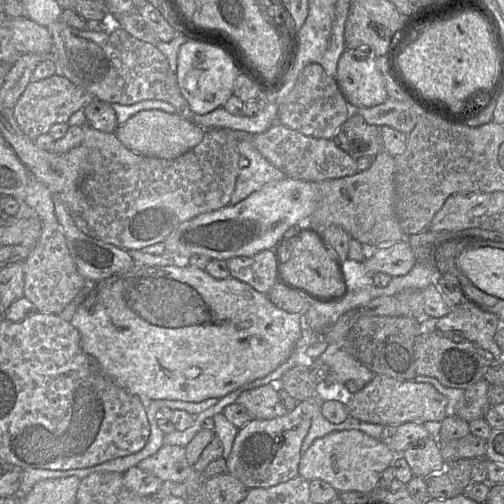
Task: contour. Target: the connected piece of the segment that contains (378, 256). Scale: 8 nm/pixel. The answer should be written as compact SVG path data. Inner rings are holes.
M406 239L391 246L377 248L375 253L363 261L369 275L383 272L392 277L407 274L416 264L416 256Z

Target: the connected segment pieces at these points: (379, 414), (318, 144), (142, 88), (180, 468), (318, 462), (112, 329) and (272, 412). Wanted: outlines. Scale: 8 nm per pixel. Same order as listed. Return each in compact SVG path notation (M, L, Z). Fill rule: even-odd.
M376 374L371 382L357 392L352 393L346 408L350 417L386 426L405 422L442 422L447 416L447 404L447 398L431 384L397 380L385 375Z
M279 122L259 134L234 130L234 139L238 143L250 141L271 164L292 179L318 182L352 176L359 172L356 160L339 148L333 139L305 136Z
M58 20L58 21L50 24L47 28L52 37L52 55L53 55L53 58L57 65L56 74L64 76L72 84L77 85L77 86L85 89L86 91L92 93L93 95L95 95L97 97L98 100L105 101L105 102L111 103L111 104L119 103L122 105L132 105L132 104L135 104L135 103L143 101L143 100L161 100L161 101L168 102L171 105L173 105L178 110L178 114L187 120L192 121L192 116L198 115L198 114L195 114L192 112L192 110L189 107L188 102L182 96L181 91L178 86L176 73L171 71L167 58L154 45L135 38L134 36L130 35L127 31L125 31L122 28L115 28L112 31L80 30L80 29L73 28L73 27L67 25L65 22L63 22L61 20Z
M164 444L154 455L138 464L145 472L161 481L183 482L186 478L201 478L202 475L190 466L185 447Z
M360 430L334 431L316 439L301 456L299 475L307 481L323 480L338 492L356 490L370 493L380 485L383 470L393 463L396 456L381 439Z
M135 265L126 273L112 276L105 280L89 283L82 293L82 300L69 321L81 337L82 349L94 358L113 381L132 395L144 401L180 400L185 402L202 402L209 398L221 399L230 392L264 378L281 364L286 362L293 352L302 334L303 315L289 313L276 307L267 294L256 291L249 284L232 276L215 279L206 270L195 266L145 266Z
M271 384L242 392L235 403L246 408L252 419L270 420L290 412L287 411L279 398L278 391Z

